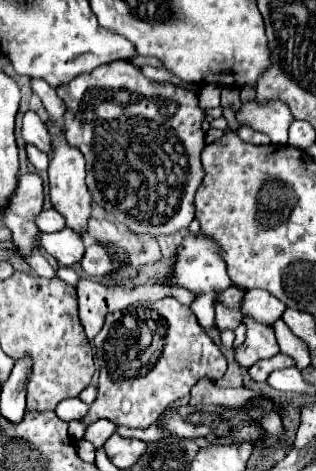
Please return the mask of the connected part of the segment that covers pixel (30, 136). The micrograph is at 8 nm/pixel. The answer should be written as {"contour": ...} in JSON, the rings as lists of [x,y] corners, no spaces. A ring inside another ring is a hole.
{"contour":[[[25,112],[23,116],[23,126],[21,126],[21,136],[25,140],[25,144],[33,144],[37,148],[41,148],[43,152],[49,154],[49,134],[47,134],[47,128],[45,124],[41,122],[41,118],[35,114],[35,112]]]}

